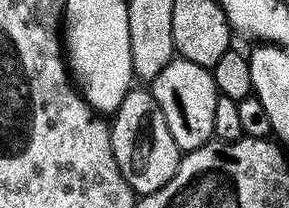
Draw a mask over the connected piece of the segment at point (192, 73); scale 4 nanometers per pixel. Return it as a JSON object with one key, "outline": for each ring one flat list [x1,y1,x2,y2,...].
{"outline":[[173,58,150,82,150,91,158,102,174,142,178,142,181,153,192,152,213,139,214,106,216,105,216,83,209,69,198,66,189,60]]}

